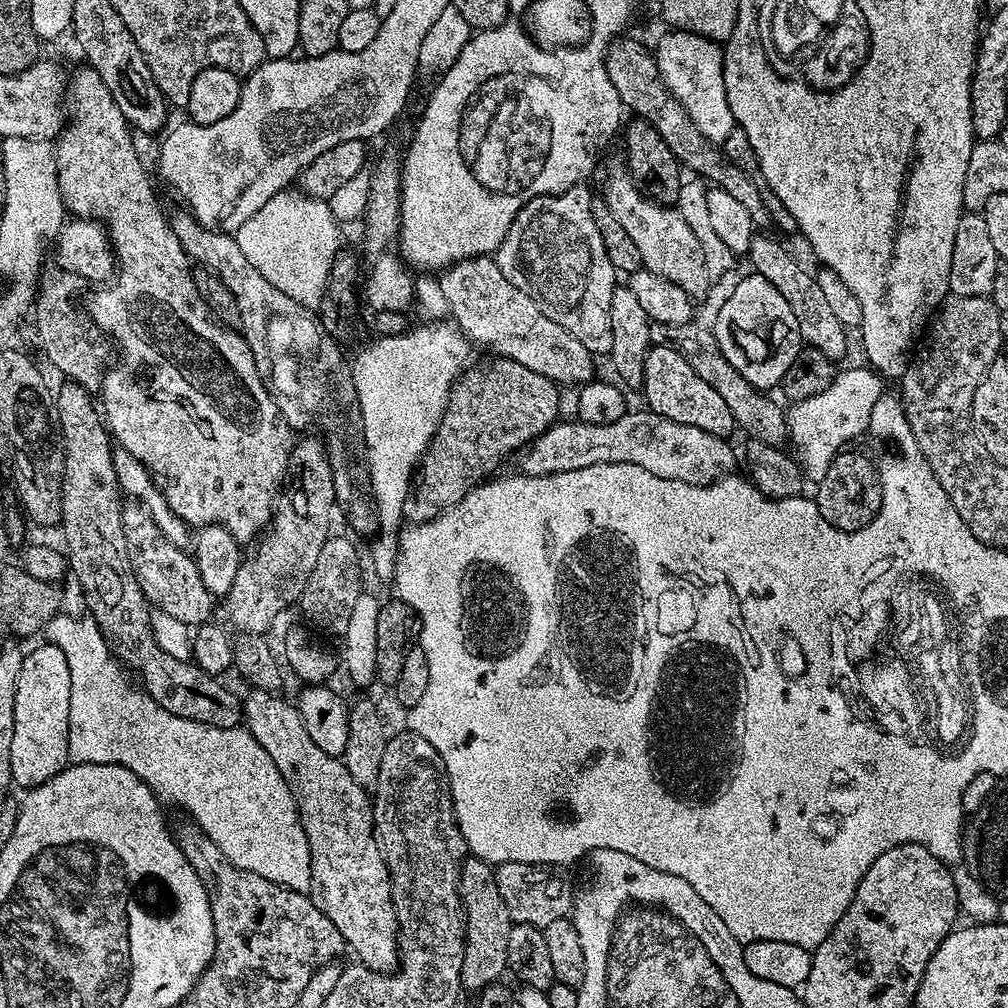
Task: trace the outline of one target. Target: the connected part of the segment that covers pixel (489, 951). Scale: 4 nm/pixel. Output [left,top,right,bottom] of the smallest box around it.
[460,855,512,993]

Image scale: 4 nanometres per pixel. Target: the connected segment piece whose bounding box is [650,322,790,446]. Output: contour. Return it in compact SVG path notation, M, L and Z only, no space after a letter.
M652 322L650 323L650 338L655 346L666 346L678 350L678 354L682 354L682 358L686 358L686 362L690 362L694 374L698 374L698 378L702 378L706 382L710 382L710 386L714 386L715 392L726 401L730 414L734 414L736 428L744 431L745 437L777 446L783 445L785 443L783 440L789 439L790 429L785 409L780 409L768 397L771 395L750 386L750 382L746 382L746 378L742 378L742 374L738 374L738 370L734 370L734 366L730 366L730 362L726 362L716 341L716 333L711 327L703 328L699 322L690 324Z

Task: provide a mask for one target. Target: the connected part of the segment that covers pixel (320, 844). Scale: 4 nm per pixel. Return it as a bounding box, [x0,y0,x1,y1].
[242,688,400,974]

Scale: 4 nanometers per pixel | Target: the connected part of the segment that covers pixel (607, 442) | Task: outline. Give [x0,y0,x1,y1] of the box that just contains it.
[515,410,737,484]

